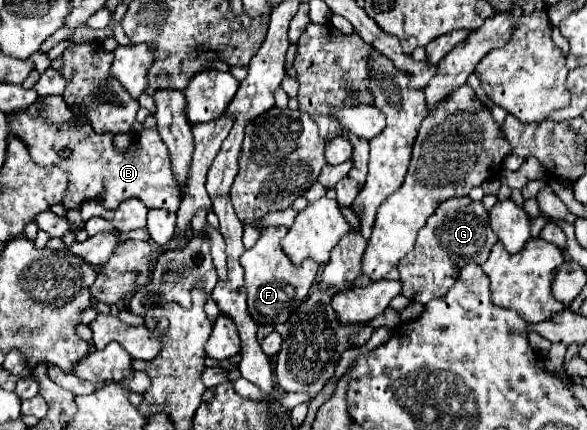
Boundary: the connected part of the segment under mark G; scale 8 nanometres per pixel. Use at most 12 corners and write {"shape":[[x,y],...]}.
{"shape":[[445,200],[399,262],[403,296],[427,304],[497,242],[489,212]]}

